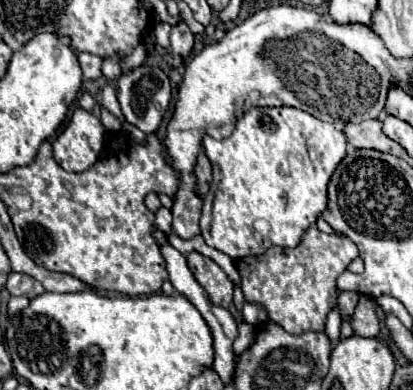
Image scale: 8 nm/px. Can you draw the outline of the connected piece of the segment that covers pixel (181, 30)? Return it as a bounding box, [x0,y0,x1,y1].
[171,22,193,58]

